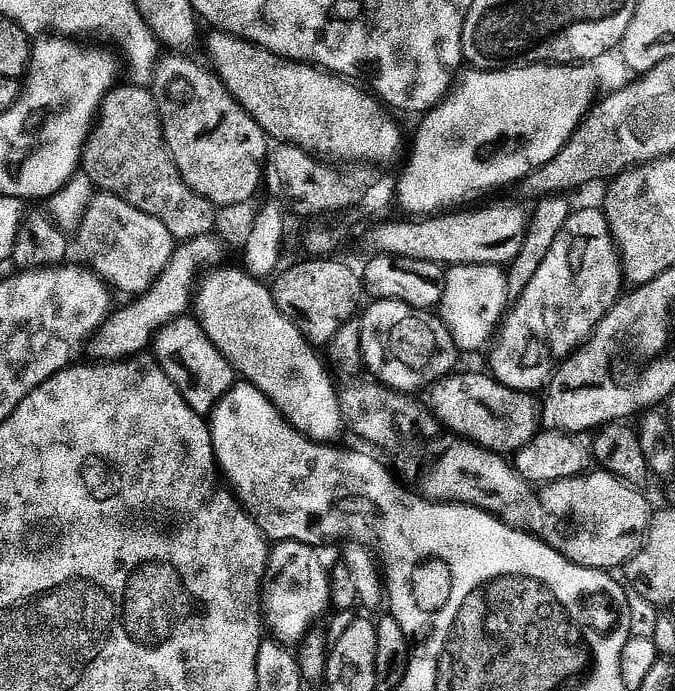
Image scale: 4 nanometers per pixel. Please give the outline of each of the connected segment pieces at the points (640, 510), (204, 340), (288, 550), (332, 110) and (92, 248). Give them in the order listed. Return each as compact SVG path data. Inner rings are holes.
M595 471L543 485L539 489L540 504L532 508L532 516L536 519L537 530L535 531L542 537L544 543L558 550L566 559L578 566L601 570L623 569L628 561L633 560L644 547L654 512L653 509L648 509L648 500L644 497L643 491L623 484L609 472Z
M191 315L180 316L161 328L154 336L154 359L166 374L166 378L186 398L186 406L194 410L194 414L208 418L211 417L216 403L237 383L238 373L231 362L224 357L210 342L206 330L199 320Z
M296 540L279 541L268 555L268 567L261 591L261 607L265 625L279 643L290 646L299 643L316 626L316 622L329 611L330 572L323 564L313 545Z
M213 31L211 35L211 71L273 141L292 144L324 162L341 160L344 166L381 166L399 154L397 117L371 91L363 92L352 85L355 83L351 79L313 65L283 60L227 32Z
M96 194L92 204L86 210L78 229L80 236L80 252L85 256L87 267L91 268L109 289L125 292L128 298L135 298L148 292L156 279L164 273L170 262L172 253L178 244L173 240L170 230L158 222L158 218L150 218L150 214L142 214L142 210L134 210L117 196Z

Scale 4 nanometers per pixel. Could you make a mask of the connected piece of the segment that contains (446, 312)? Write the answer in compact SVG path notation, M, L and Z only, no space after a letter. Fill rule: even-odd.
M457 264L447 269L444 277L444 293L438 305L438 315L461 353L478 351L488 338L490 340L497 333L510 302L505 275L505 269L498 264Z

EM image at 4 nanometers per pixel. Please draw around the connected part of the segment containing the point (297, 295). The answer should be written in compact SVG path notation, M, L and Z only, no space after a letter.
M307 258L293 268L285 267L271 285L278 310L308 339L313 346L326 346L357 315L356 295L361 295L362 280L348 264L337 258Z

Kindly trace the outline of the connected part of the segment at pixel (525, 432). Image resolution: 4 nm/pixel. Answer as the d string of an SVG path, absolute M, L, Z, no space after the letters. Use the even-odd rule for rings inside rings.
M464 372L461 376L445 376L431 385L428 394L426 408L443 427L445 424L450 431L456 432L452 434L457 437L477 444L480 448L489 448L505 458L521 452L527 444L531 444L542 424L542 412L533 393L502 386L488 374L479 376L476 372Z

